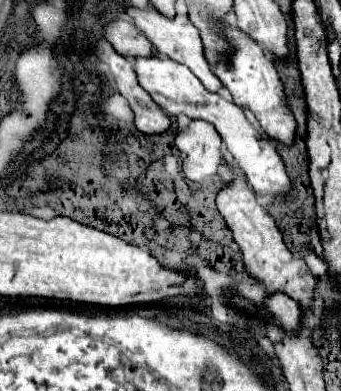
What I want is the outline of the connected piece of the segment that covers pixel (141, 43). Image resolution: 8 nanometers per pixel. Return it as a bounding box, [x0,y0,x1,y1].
[105,20,155,56]

